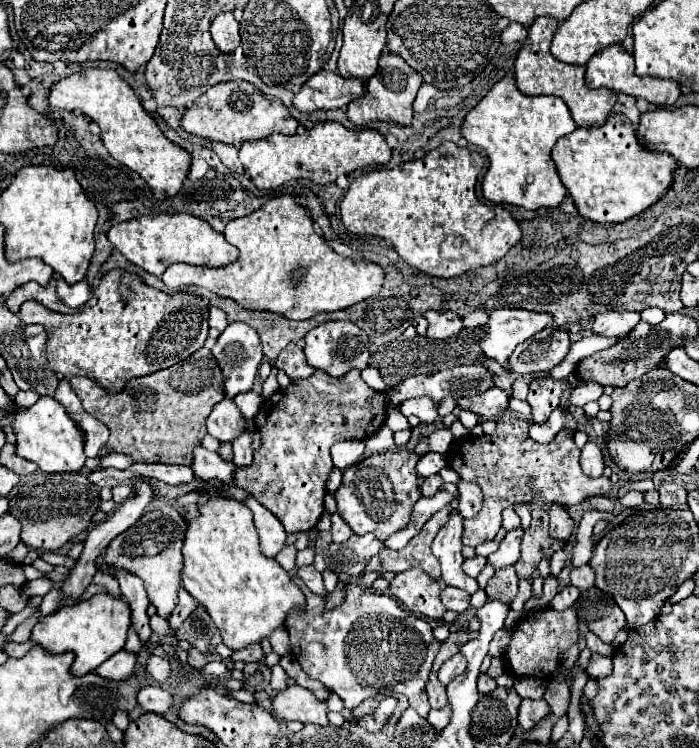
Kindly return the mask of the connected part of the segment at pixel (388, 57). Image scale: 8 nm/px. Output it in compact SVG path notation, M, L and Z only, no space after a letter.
M384 53L380 57L376 75L368 79L366 93L348 105L348 121L356 127L364 127L372 121L392 121L408 127L412 123L412 101L420 85L422 85L422 77L414 73L414 69L410 69L406 61L402 61L402 57L394 53Z

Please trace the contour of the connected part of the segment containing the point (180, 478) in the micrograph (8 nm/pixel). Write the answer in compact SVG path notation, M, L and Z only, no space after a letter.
M134 463L126 471L106 469L106 473L110 477L114 477L116 481L120 481L120 483L132 479L134 475L144 475L148 479L158 479L158 481L164 481L164 483L170 483L170 485L190 483L194 479L192 467L184 467L184 465L146 465L146 463Z

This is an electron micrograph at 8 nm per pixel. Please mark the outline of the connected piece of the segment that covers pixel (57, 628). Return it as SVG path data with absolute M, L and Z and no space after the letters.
M98 593L76 607L62 607L52 615L42 617L32 629L32 639L46 647L50 653L66 653L72 651L76 655L71 666L72 674L82 677L94 671L100 663L110 659L114 653L124 649L130 627L130 607L124 599L110 597L106 593Z

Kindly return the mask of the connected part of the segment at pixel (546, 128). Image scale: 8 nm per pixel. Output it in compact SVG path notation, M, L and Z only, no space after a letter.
M508 73L490 93L466 115L462 135L476 149L482 149L490 167L482 181L482 195L494 205L516 205L528 211L542 207L558 207L566 197L556 165L550 157L554 143L576 129L566 103L558 97L528 97L518 91L514 75Z

